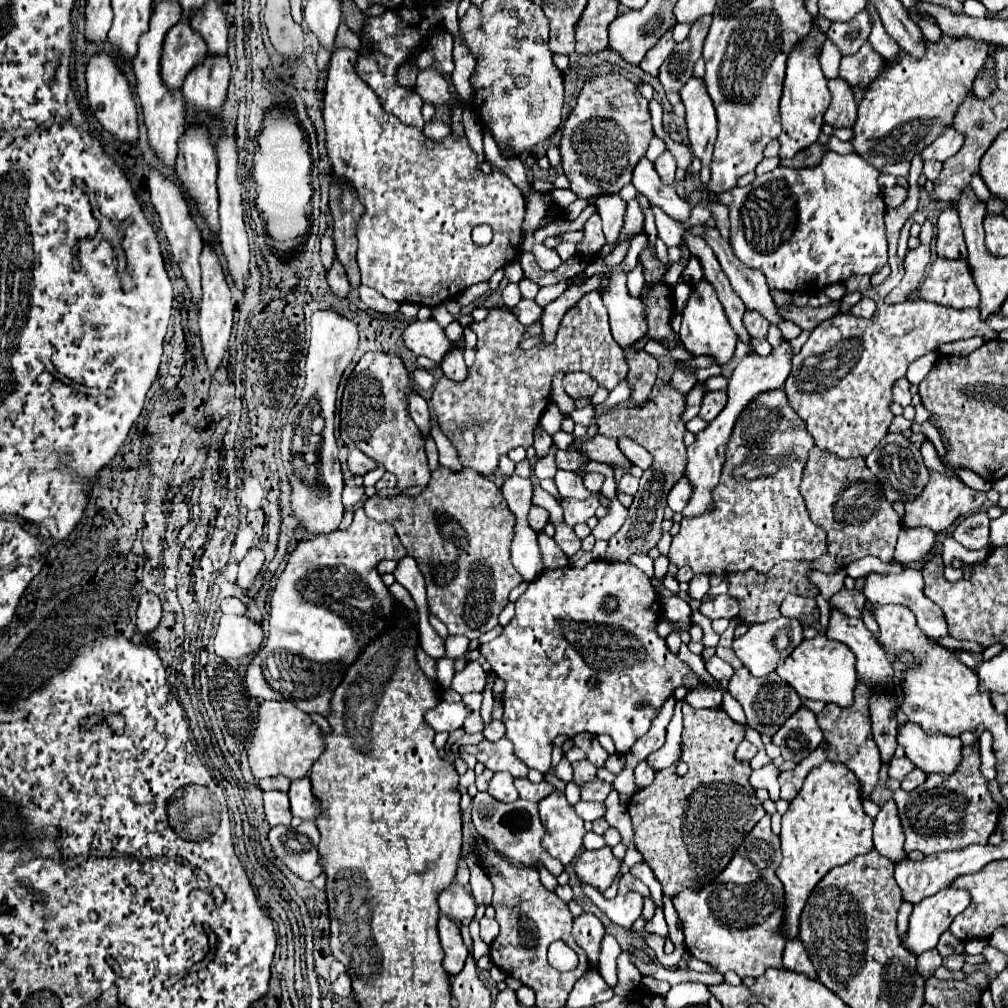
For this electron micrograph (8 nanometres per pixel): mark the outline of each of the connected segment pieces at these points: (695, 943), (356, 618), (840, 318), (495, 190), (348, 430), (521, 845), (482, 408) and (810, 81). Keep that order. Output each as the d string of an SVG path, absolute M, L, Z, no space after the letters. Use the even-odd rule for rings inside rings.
M765 815L739 847L741 849L735 851L735 857L719 873L719 877L701 889L681 889L671 901L683 923L685 949L689 955L695 959L709 957L709 965L717 967L719 973L737 971L739 977L761 977L769 967L781 967L781 953L787 943L787 939L777 933L783 917L783 887L775 877L775 869L781 861L781 849L779 837L771 831L771 817Z
M363 507L355 511L353 523L345 531L333 531L327 535L317 535L309 541L301 541L291 553L285 571L281 573L275 593L271 597L271 617L269 617L269 637L259 653L247 667L247 691L251 697L261 701L291 701L307 713L329 715L329 701L333 691L343 681L347 669L359 659L359 653L387 627L395 621L397 601L391 597L389 589L377 573L377 565L385 559L403 559L407 551L403 549L393 525L375 523L367 517Z
M907 299L897 305L877 303L877 311L873 313L871 319L859 319L853 315L835 315L817 325L807 343L803 345L803 349L793 357L793 367L783 385L783 391L787 393L791 407L805 421L807 431L813 435L817 447L827 449L843 459L867 457L867 453L871 453L871 449L887 435L887 429L893 419L893 413L889 409L893 401L891 389L895 381L905 377L907 367L915 359L927 355L929 351L939 349L945 343L977 335L983 337L985 341L997 337L997 333L991 331L987 323L979 321L979 309L957 311L919 299Z
M335 49L333 57L331 57L331 67L329 67L329 79L327 79L327 87L325 87L325 95L323 95L323 119L325 119L325 147L327 147L327 157L331 161L331 169L333 175L339 181L349 181L353 185L353 189L359 195L359 201L365 207L365 213L361 215L359 223L357 223L357 239L359 239L359 251L357 251L357 263L359 263L359 271L361 271L361 283L367 287L373 287L375 291L379 291L385 299L393 299L397 303L417 303L423 307L437 307L439 303L459 297L467 287L481 283L481 281L489 281L491 275L497 269L503 269L507 265L511 265L513 261L519 259L521 255L521 241L523 241L523 219L525 219L525 199L523 193L519 191L519 187L515 187L509 179L509 195L501 189L499 183L495 183L491 177L503 177L501 171L493 171L491 175L485 175L479 171L479 161L477 161L477 153L471 149L471 145L467 143L467 137L457 137L457 135L447 135L439 141L429 139L423 135L421 129L413 127L413 125L405 125L401 123L395 115L389 115L383 111L383 107L379 105L379 99L375 97L375 93L369 89L367 83L363 83L359 79L359 75L355 73L353 65L355 65L355 57L357 51L351 49ZM481 223L489 223L493 229L493 243L479 247L471 241L471 229L475 225Z
M365 353L347 379L341 399L341 439L345 445L355 445L367 457L383 465L389 473L397 475L397 487L407 489L413 485L427 485L431 471L427 465L425 443L407 413L407 395L415 391L403 361L395 353Z
M477 793L471 803L471 817L473 817L473 825L475 825L477 833L489 845L493 845L503 857L507 857L515 863L521 863L525 867L535 867L535 863L539 861L555 877L559 877L565 871L563 863L559 859L551 857L541 845L541 839L545 835L545 827L539 819L537 803L523 801L523 799L517 799L513 803L501 803L497 799L493 799L489 793Z
M595 291L583 295L581 301L565 313L561 329L551 345L541 341L537 347L521 351L517 343L523 339L525 331L529 331L531 337L543 339L541 323L523 327L515 315L503 313L501 329L505 335L499 335L499 309L491 309L487 319L473 323L471 329L477 333L477 359L475 365L469 367L469 377L463 383L441 377L433 389L431 405L437 413L441 431L455 445L463 467L475 469L481 475L495 473L499 457L511 449L527 449L533 445L535 421L541 419L549 405L551 377L557 371L589 373L599 387L607 391L625 379L629 371L623 349L619 349L611 337L607 309Z
M813 27L811 37L807 37L807 45L799 45L799 49L791 53L787 61L787 77L783 83L783 97L779 107L781 125L783 125L783 133L779 135L781 159L793 159L799 151L813 145L821 135L821 127L825 125L823 115L829 107L831 93L827 87L827 77L823 75L819 65L819 53L811 53L813 45L823 45L823 41L825 41L825 35L817 27Z

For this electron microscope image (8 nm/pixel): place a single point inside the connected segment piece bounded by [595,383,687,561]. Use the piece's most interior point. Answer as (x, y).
(657, 426)

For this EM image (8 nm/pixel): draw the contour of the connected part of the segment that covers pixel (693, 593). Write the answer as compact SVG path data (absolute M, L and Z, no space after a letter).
M693 575L689 581L689 595L692 599L702 600L709 593L709 577L707 575Z

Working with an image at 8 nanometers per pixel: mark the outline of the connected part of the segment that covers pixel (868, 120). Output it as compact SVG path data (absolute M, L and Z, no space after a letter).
M941 35L937 43L925 41L925 55L913 57L899 51L893 63L887 63L881 75L867 87L859 105L859 117L853 125L857 155L873 167L911 161L931 145L945 129L953 125L955 111L971 91L971 81L987 59L989 43L971 37Z

